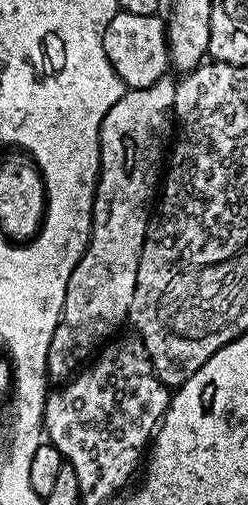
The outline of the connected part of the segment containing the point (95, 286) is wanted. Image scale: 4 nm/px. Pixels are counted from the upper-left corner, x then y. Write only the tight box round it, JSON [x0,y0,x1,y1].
[47,75,177,382]

